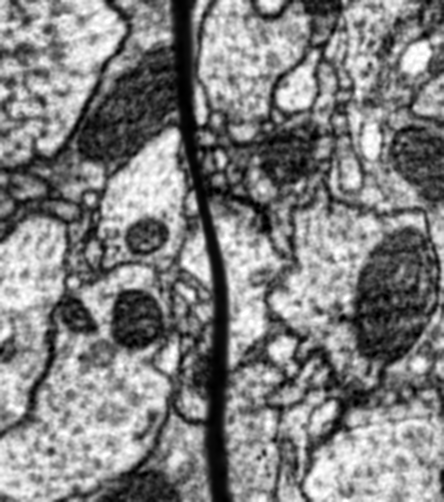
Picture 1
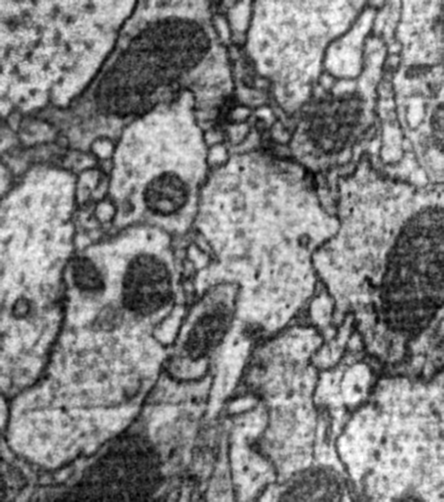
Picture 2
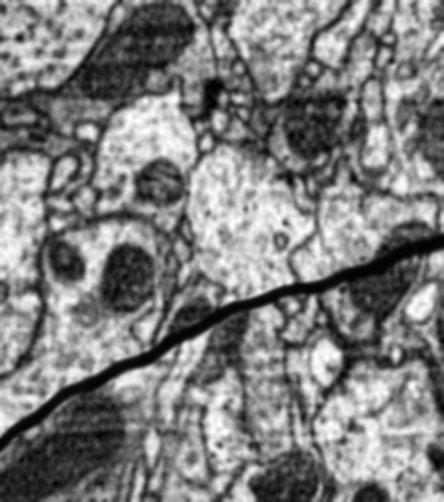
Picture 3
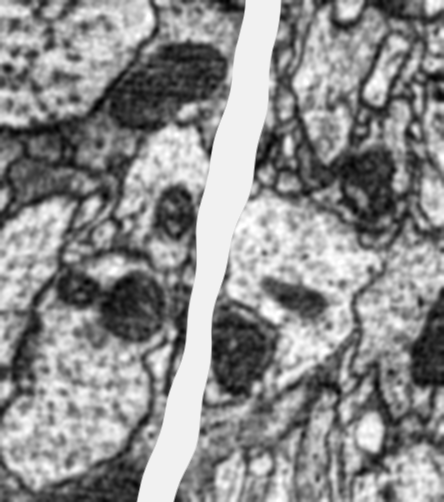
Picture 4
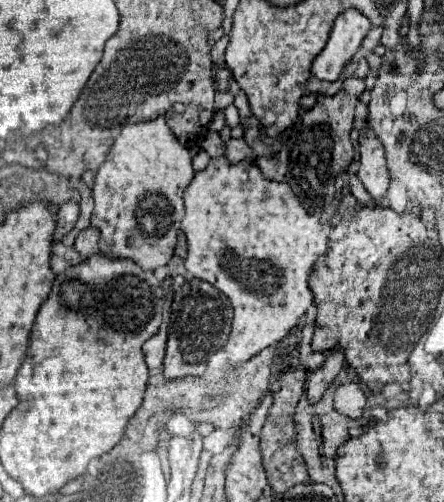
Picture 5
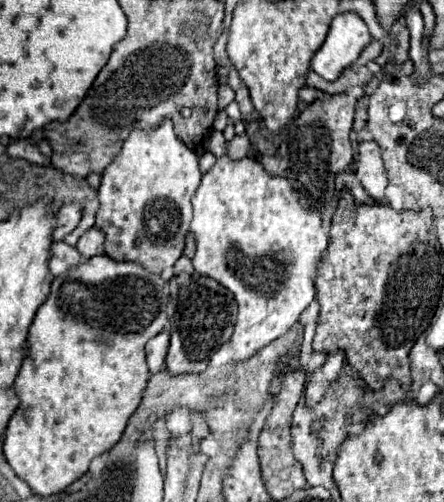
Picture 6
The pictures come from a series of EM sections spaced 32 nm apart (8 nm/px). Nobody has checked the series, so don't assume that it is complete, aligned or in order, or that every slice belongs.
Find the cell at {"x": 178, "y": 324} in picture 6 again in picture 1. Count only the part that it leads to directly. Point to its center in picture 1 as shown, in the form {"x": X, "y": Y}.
{"x": 198, "y": 381}

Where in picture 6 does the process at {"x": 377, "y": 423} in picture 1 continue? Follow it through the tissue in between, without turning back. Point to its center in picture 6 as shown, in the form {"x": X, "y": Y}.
{"x": 417, "y": 484}

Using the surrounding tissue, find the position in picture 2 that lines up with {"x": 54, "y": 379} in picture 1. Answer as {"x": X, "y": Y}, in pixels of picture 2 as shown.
{"x": 66, "y": 338}

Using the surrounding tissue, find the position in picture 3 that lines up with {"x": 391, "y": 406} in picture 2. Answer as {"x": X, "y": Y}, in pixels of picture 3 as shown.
{"x": 357, "y": 386}

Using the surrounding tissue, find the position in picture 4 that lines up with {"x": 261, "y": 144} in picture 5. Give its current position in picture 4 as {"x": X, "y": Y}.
{"x": 312, "y": 176}

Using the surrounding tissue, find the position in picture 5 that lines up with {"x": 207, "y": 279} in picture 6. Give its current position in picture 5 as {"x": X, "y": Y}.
{"x": 201, "y": 280}

